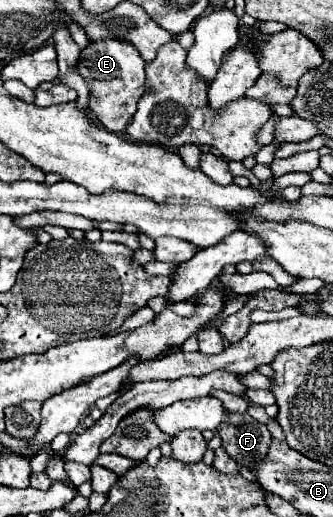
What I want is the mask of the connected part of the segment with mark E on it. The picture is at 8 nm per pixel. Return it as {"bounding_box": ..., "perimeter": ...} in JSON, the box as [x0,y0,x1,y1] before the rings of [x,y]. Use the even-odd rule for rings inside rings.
{"bounding_box":[79,39,145,133],"perimeter":[[[117,39],[95,41],[81,51],[79,69],[91,89],[89,109],[95,119],[105,129],[113,129],[113,133],[123,131],[137,111],[137,101],[145,93],[145,61],[141,59],[139,51],[131,43]]]}

